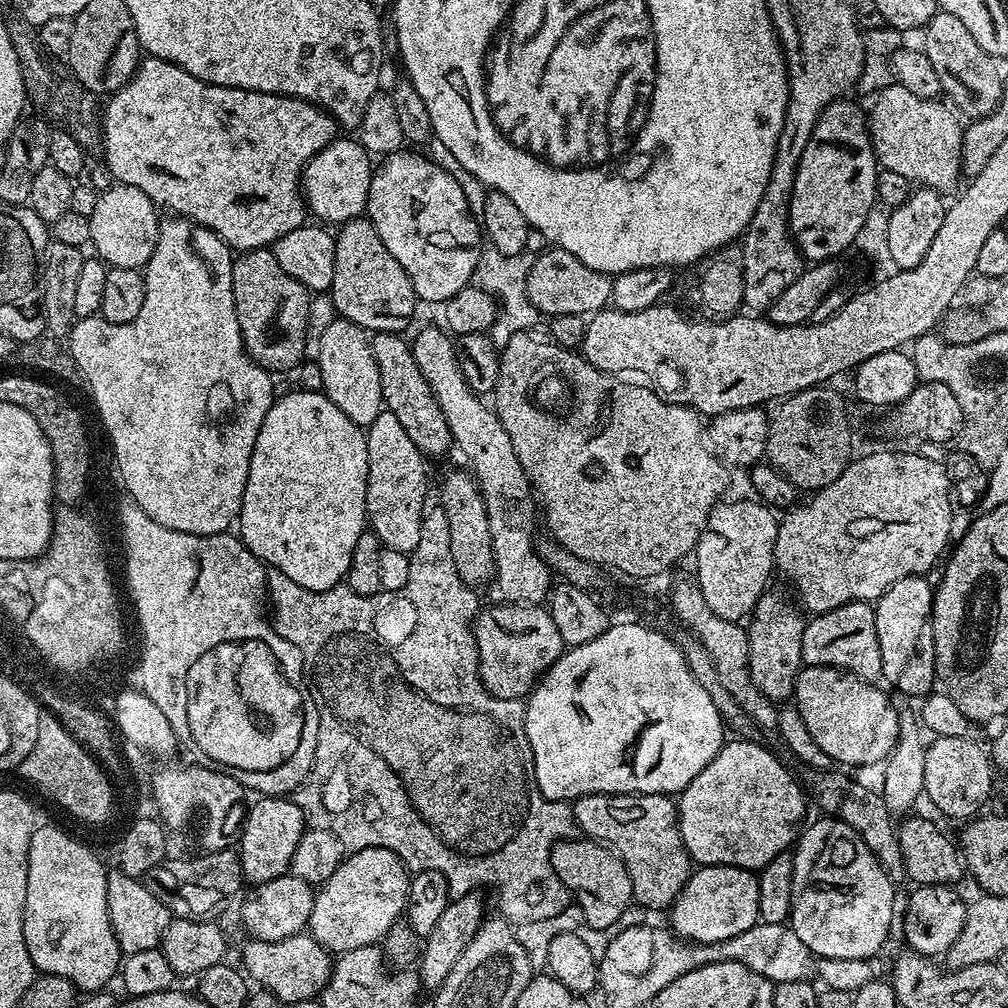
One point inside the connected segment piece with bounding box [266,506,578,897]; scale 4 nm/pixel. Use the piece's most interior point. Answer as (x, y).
(415, 755)

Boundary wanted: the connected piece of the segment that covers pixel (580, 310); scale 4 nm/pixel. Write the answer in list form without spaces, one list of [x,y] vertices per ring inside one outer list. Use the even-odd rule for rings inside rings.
[[[553,247],[535,259],[527,278],[527,296],[541,315],[550,318],[562,314],[590,316],[611,301],[612,281],[607,273],[590,270],[569,251]]]

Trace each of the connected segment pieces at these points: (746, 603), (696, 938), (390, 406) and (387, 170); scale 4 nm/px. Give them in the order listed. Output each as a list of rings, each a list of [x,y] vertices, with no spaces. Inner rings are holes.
[[[751,499],[717,504],[708,516],[694,553],[694,580],[702,590],[702,598],[706,598],[706,606],[718,618],[737,622],[751,617],[756,603],[769,591],[768,579],[772,572],[774,576],[776,568],[777,513],[759,499]]]
[[[725,864],[697,867],[672,903],[671,931],[682,940],[690,940],[694,944],[709,944],[734,938],[734,934],[742,934],[742,930],[750,930],[760,920],[759,885],[757,873],[746,868]]]
[[[377,332],[371,337],[374,362],[378,362],[378,378],[382,382],[384,406],[387,412],[398,418],[406,434],[410,434],[410,442],[414,442],[425,457],[440,456],[448,447],[453,447],[450,426],[430,382],[422,378],[422,370],[418,370],[418,362],[414,362],[411,343],[404,338],[398,332]]]
[[[408,151],[393,152],[379,161],[370,182],[366,216],[372,221],[374,230],[378,230],[378,238],[386,242],[386,250],[390,250],[390,254],[402,262],[402,270],[410,274],[417,297],[440,306],[458,294],[458,290],[469,287],[470,281],[477,275],[482,251],[482,228],[455,178],[442,166],[429,160],[427,155],[419,156]]]

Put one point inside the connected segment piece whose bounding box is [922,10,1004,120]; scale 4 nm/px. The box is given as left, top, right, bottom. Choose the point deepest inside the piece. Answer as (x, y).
(970, 77)

